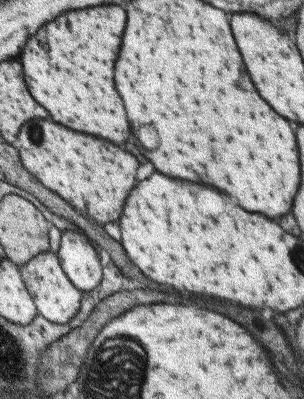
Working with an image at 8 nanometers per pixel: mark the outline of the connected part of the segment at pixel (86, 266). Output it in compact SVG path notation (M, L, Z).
M81 231L61 232L56 254L63 271L76 288L86 292L98 287L102 281L101 263L85 234Z

